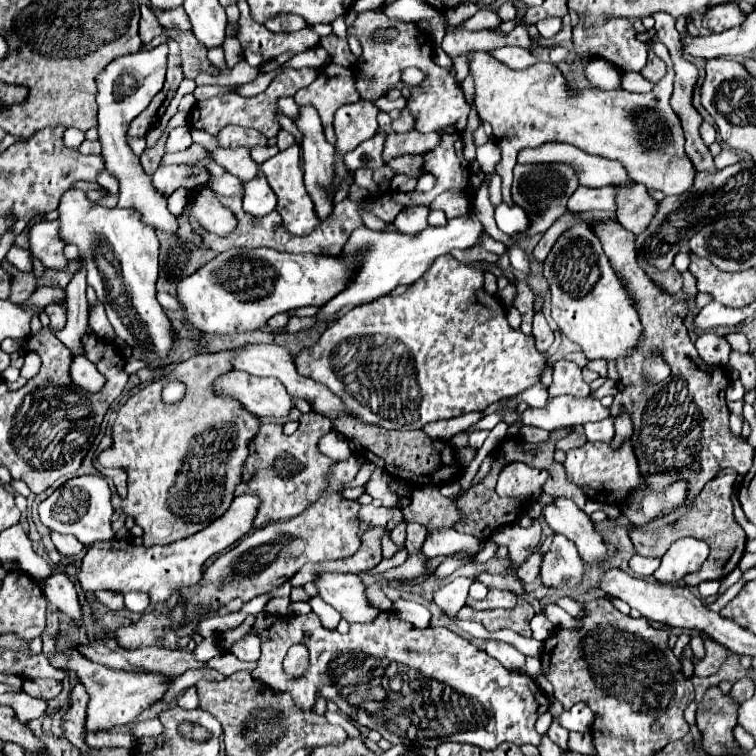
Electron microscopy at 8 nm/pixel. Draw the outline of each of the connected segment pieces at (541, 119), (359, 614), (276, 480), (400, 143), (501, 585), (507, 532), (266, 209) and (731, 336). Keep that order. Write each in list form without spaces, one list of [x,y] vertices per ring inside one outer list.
[[[483,51],[469,53],[469,57],[477,89],[475,107],[479,117],[491,123],[495,141],[501,147],[497,173],[503,179],[503,201],[513,201],[511,183],[517,153],[523,147],[539,147],[551,141],[571,143],[589,155],[621,161],[631,179],[647,189],[659,189],[665,195],[681,195],[693,189],[697,171],[683,151],[685,137],[681,121],[669,105],[673,91],[671,61],[667,61],[667,77],[663,77],[651,93],[629,93],[623,89],[587,89],[573,93],[553,63],[537,61],[531,69],[515,71]]]
[[[323,573],[315,583],[321,599],[335,607],[347,623],[371,623],[381,613],[367,601],[365,585],[353,573]]]
[[[315,411],[303,413],[299,429],[287,437],[279,425],[261,425],[259,435],[249,443],[249,457],[243,469],[243,481],[237,485],[235,495],[253,493],[259,495],[261,507],[255,517],[255,527],[263,527],[271,521],[285,521],[297,517],[301,509],[307,509],[311,501],[319,499],[319,493],[327,489],[327,473],[337,461],[319,451],[319,439],[333,429],[331,421]]]
[[[417,131],[411,133],[391,133],[391,137],[387,137],[387,145],[383,147],[383,161],[389,163],[395,157],[401,155],[417,155],[417,153],[425,153],[427,149],[433,149],[433,145],[437,145],[437,133],[429,133],[429,135],[421,135]]]
[[[483,571],[483,573],[475,575],[475,579],[481,581],[481,583],[485,583],[489,590],[496,588],[513,591],[517,597],[526,594],[523,586],[521,586],[521,582],[510,574],[489,575],[487,571]]]
[[[533,519],[533,525],[527,529],[519,525],[505,525],[490,537],[495,543],[507,545],[508,556],[513,565],[521,565],[531,555],[529,547],[536,547],[540,539],[541,523],[537,519]]]
[[[259,169],[259,173],[251,181],[243,183],[243,211],[255,217],[263,217],[271,213],[275,205],[277,205],[277,197]]]
[[[727,333],[725,339],[731,345],[731,349],[735,349],[735,351],[741,351],[741,353],[749,351],[749,341],[743,333]]]

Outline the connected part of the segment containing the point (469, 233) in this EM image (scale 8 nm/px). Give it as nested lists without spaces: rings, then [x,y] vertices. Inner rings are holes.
[[[469,211],[467,215],[461,215],[461,217],[449,219],[447,225],[427,227],[417,235],[405,235],[405,233],[397,233],[397,231],[395,233],[371,231],[371,229],[361,225],[359,229],[355,229],[351,233],[341,257],[343,259],[363,257],[363,265],[357,269],[355,279],[351,281],[351,285],[343,293],[339,293],[337,297],[333,297],[329,303],[325,303],[321,307],[321,311],[317,313],[319,323],[315,327],[311,327],[309,331],[323,329],[325,321],[345,305],[371,303],[371,301],[391,293],[399,285],[411,285],[413,281],[417,281],[429,269],[429,265],[435,261],[435,257],[449,255],[453,249],[461,249],[461,251],[471,249],[471,247],[481,243],[483,233],[485,233],[485,227],[481,225],[481,221],[475,217],[473,211]]]

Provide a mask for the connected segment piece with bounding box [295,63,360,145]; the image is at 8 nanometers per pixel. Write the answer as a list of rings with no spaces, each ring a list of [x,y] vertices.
[[[335,63],[327,65],[309,87],[303,87],[295,93],[297,105],[313,105],[317,109],[325,127],[325,137],[331,145],[335,145],[335,131],[333,131],[335,111],[341,105],[356,103],[359,100],[353,69],[345,69]]]

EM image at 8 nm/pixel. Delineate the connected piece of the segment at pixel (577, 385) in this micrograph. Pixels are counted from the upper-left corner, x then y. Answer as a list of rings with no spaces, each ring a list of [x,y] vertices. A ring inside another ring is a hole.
[[[561,359],[555,363],[553,371],[553,383],[549,385],[549,397],[557,395],[575,395],[575,397],[585,397],[589,395],[591,389],[581,377],[581,367],[575,363]]]

